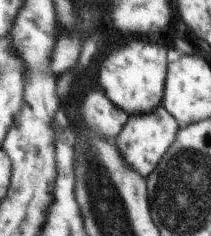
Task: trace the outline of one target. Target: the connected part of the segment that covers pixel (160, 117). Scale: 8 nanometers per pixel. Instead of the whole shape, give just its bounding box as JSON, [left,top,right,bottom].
[115,105,179,178]

